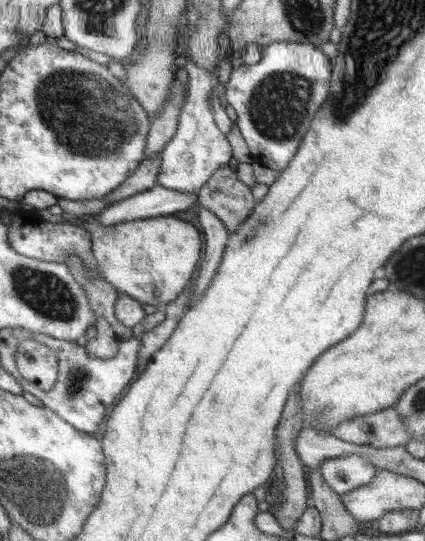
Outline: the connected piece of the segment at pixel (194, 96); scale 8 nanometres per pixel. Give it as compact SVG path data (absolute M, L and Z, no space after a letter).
M225 29L217 35L219 55L213 71L207 71L199 65L189 63L187 69L187 99L179 105L179 117L177 117L177 131L171 137L171 141L161 151L161 163L155 183L159 187L181 191L181 193L197 193L205 183L209 183L221 167L227 167L227 161L231 159L231 147L223 133L213 123L213 113L209 109L209 91L219 83L217 81L217 69L223 59L227 59L227 53L231 51L231 35Z

